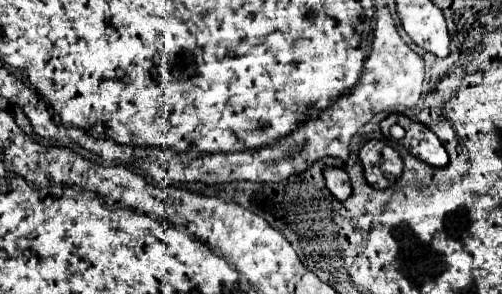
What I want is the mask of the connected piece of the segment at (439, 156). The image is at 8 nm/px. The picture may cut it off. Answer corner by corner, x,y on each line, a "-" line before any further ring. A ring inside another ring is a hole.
390,114
380,122
380,126
390,126
390,124
400,124
406,130
406,136
402,138
402,146
412,156
416,156
418,160
422,160
432,168
446,168
448,152
444,144
436,138
436,134
430,132
424,124
412,122
410,118
400,114

